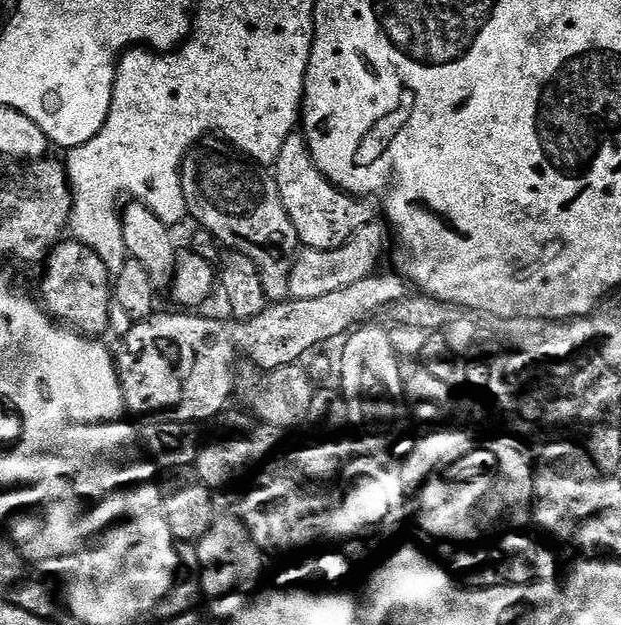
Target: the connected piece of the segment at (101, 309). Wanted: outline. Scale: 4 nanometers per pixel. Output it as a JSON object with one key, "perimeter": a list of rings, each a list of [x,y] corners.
{"perimeter":[[[68,237],[49,251],[44,269],[44,310],[69,328],[89,337],[104,337],[114,312],[114,283],[102,257]]]}

